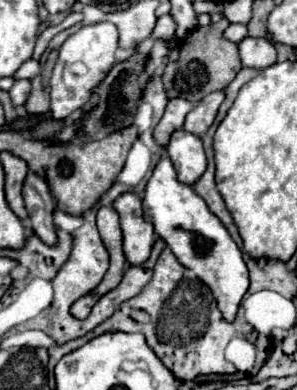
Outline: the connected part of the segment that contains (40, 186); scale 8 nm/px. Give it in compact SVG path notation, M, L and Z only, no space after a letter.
M29 172L25 186L23 186L23 198L25 198L25 208L29 212L33 232L49 246L57 244L57 232L53 224L53 196L49 194L49 186L43 178L37 174Z

